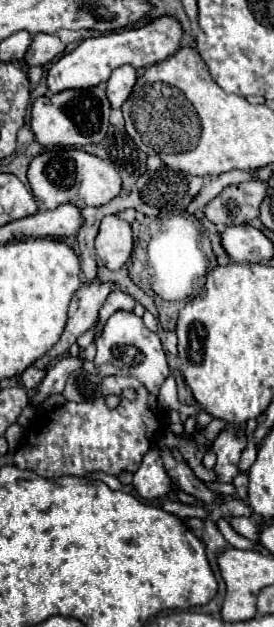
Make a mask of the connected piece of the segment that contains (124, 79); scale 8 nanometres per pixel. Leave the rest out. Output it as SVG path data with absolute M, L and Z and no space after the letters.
M131 65L117 67L111 73L111 77L107 81L107 99L109 99L113 109L119 109L125 103L125 99L129 97L135 81L137 81L137 73Z

